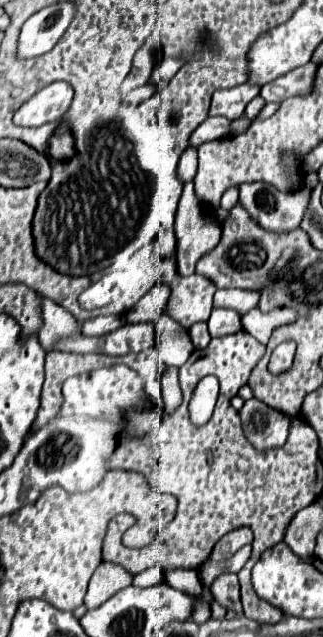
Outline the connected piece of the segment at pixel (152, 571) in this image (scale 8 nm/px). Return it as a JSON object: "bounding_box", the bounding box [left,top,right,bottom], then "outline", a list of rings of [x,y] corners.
{"bounding_box":[133,566,163,586],"outline":[[[159,566],[147,568],[141,574],[133,576],[135,586],[153,586],[153,584],[159,584],[159,582],[163,582],[163,570]]]}

